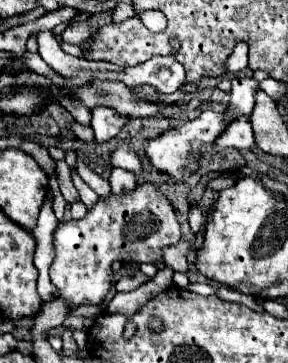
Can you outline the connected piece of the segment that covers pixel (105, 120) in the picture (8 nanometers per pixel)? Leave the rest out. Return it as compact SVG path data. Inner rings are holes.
M96 108L96 112L92 112L92 130L96 140L100 142L114 138L124 126L124 122L126 122L124 116L118 116L114 110L108 108Z

